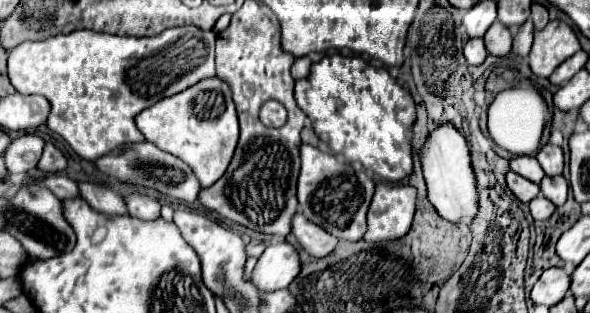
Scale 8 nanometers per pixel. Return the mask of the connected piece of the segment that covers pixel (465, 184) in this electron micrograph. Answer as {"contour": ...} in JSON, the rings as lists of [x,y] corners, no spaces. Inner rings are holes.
{"contour":[[[438,122],[426,136],[424,146],[420,148],[422,174],[428,186],[428,202],[434,210],[440,212],[450,224],[472,224],[480,206],[478,206],[478,186],[472,170],[472,158],[466,138],[456,130],[452,122]]]}

